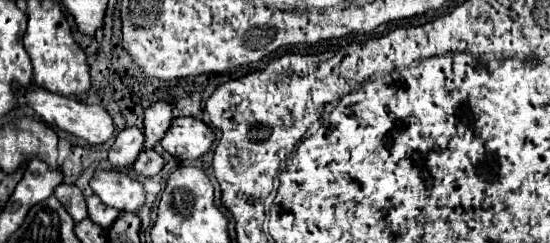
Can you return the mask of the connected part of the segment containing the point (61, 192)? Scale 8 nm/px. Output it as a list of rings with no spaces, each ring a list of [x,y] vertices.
[[[60,184],[60,186],[54,190],[54,194],[56,194],[56,198],[64,204],[66,212],[68,212],[76,222],[82,222],[84,218],[88,218],[86,200],[84,200],[82,192],[80,192],[76,186]]]

